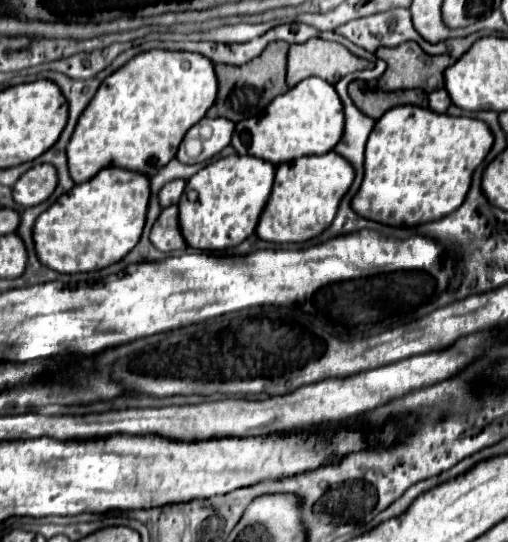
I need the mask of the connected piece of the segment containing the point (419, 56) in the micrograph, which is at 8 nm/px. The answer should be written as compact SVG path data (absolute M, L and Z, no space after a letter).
M406 42L396 48L378 48L376 56L386 60L388 68L386 72L378 78L376 86L382 90L402 90L402 88L420 88L424 92L432 92L438 88L444 88L442 74L444 70L454 64L454 58L450 54L440 54L440 56L428 56L416 42Z

